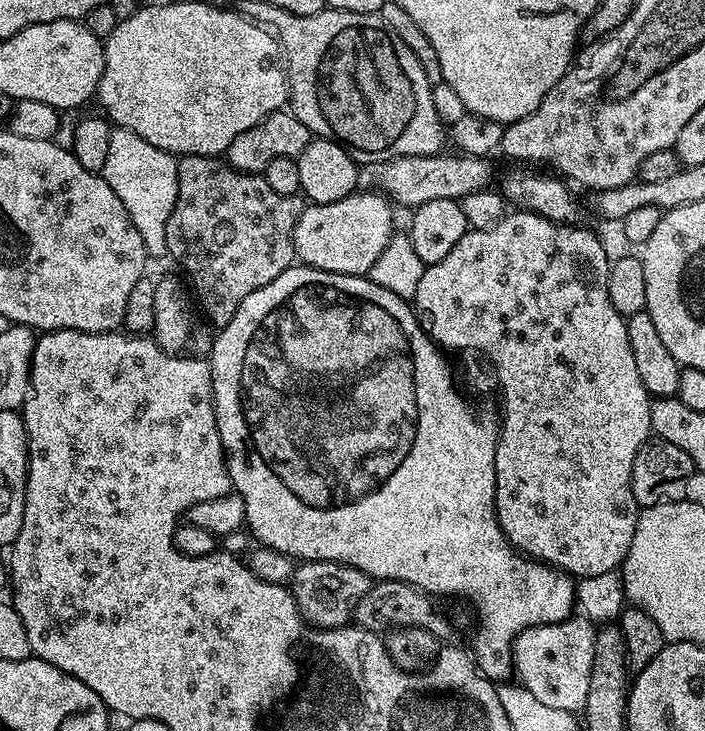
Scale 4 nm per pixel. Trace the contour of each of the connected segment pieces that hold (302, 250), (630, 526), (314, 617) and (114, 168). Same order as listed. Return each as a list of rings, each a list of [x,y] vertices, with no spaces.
[[[357,190],[338,202],[305,206],[298,218],[298,226],[294,226],[296,260],[301,265],[323,272],[368,276],[374,262],[378,262],[378,254],[386,250],[394,235],[393,201],[379,191],[371,191]]]
[[[512,210],[492,228],[471,229],[458,238],[454,250],[450,250],[442,262],[425,267],[418,282],[414,311],[416,321],[429,336],[440,336],[441,349],[447,350],[452,344],[476,344],[476,348],[484,348],[484,352],[496,360],[496,368],[500,368],[498,376],[504,376],[500,386],[508,387],[508,416],[504,419],[508,428],[498,428],[504,444],[496,444],[496,517],[517,552],[539,560],[541,564],[559,568],[573,578],[581,578],[617,571],[628,556],[630,542],[634,542],[640,512],[632,493],[632,471],[638,450],[649,440],[652,432],[652,400],[646,386],[642,386],[642,378],[638,378],[634,354],[630,354],[625,317],[620,316],[618,310],[614,310],[614,302],[610,302],[610,255],[590,229],[576,227],[575,223],[556,224],[536,212]]]
[[[306,560],[295,567],[290,581],[290,591],[296,600],[296,605],[300,607],[300,612],[304,615],[304,619],[309,624],[317,628],[339,628],[349,623],[358,602],[362,602],[362,598],[366,598],[373,583],[373,577],[367,576],[362,570],[351,568],[349,564],[338,564],[334,560]]]
[[[113,127],[110,151],[106,153],[106,166],[102,175],[110,190],[118,194],[122,206],[126,206],[130,222],[134,222],[134,230],[142,234],[142,242],[152,258],[163,257],[168,250],[166,222],[170,218],[170,210],[174,210],[178,194],[177,163],[177,157],[172,153],[158,150],[158,146],[150,146],[150,142],[146,142],[146,138],[138,138],[134,130]]]

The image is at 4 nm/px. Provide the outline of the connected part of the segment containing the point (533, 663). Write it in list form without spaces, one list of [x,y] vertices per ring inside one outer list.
[[[572,616],[561,623],[527,627],[516,636],[513,644],[517,679],[543,705],[573,714],[583,711],[588,696],[596,633],[595,623],[583,616]]]

